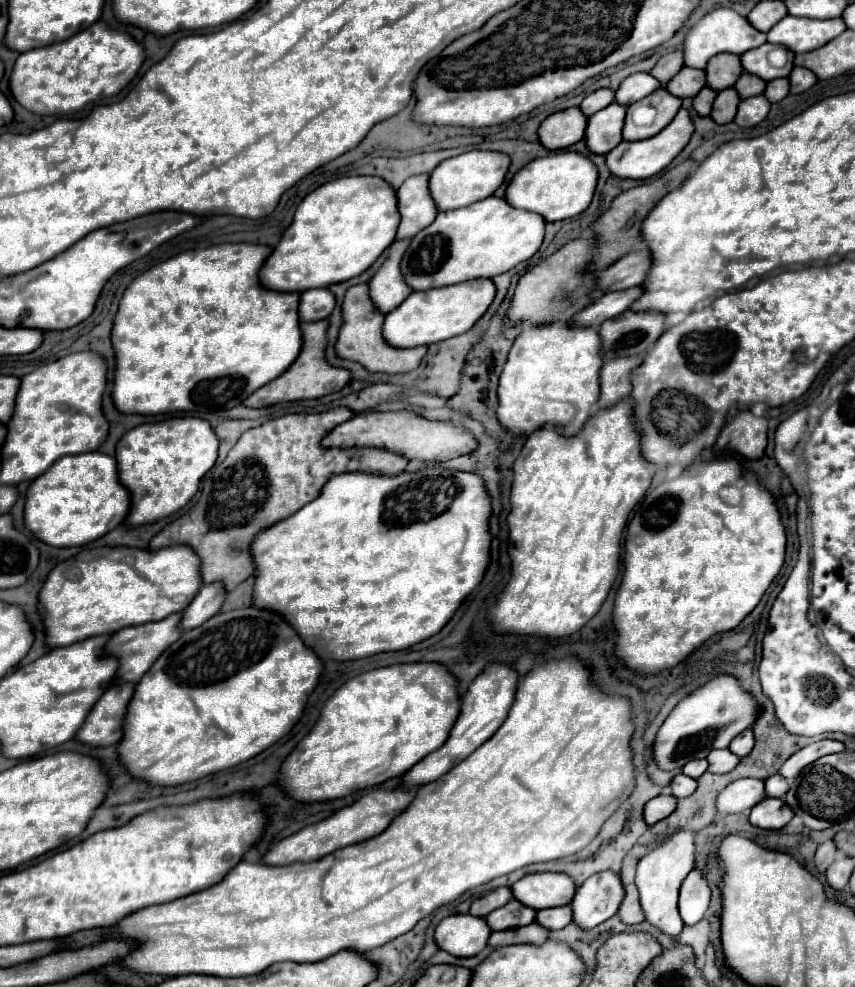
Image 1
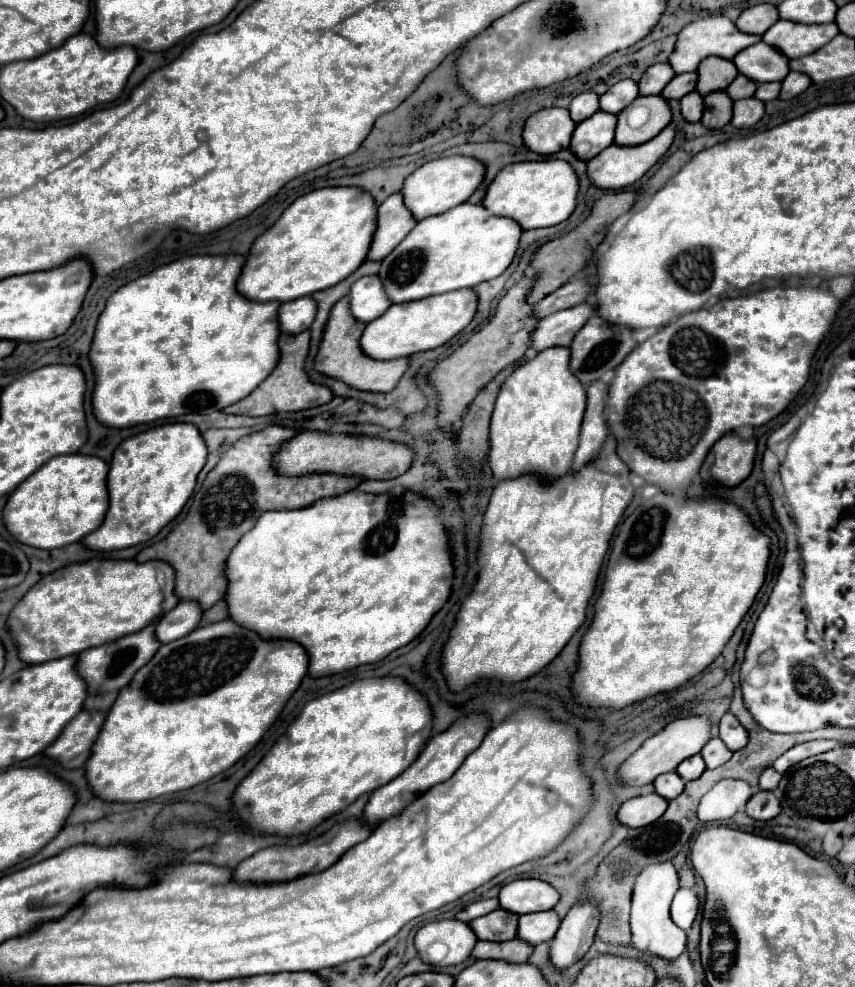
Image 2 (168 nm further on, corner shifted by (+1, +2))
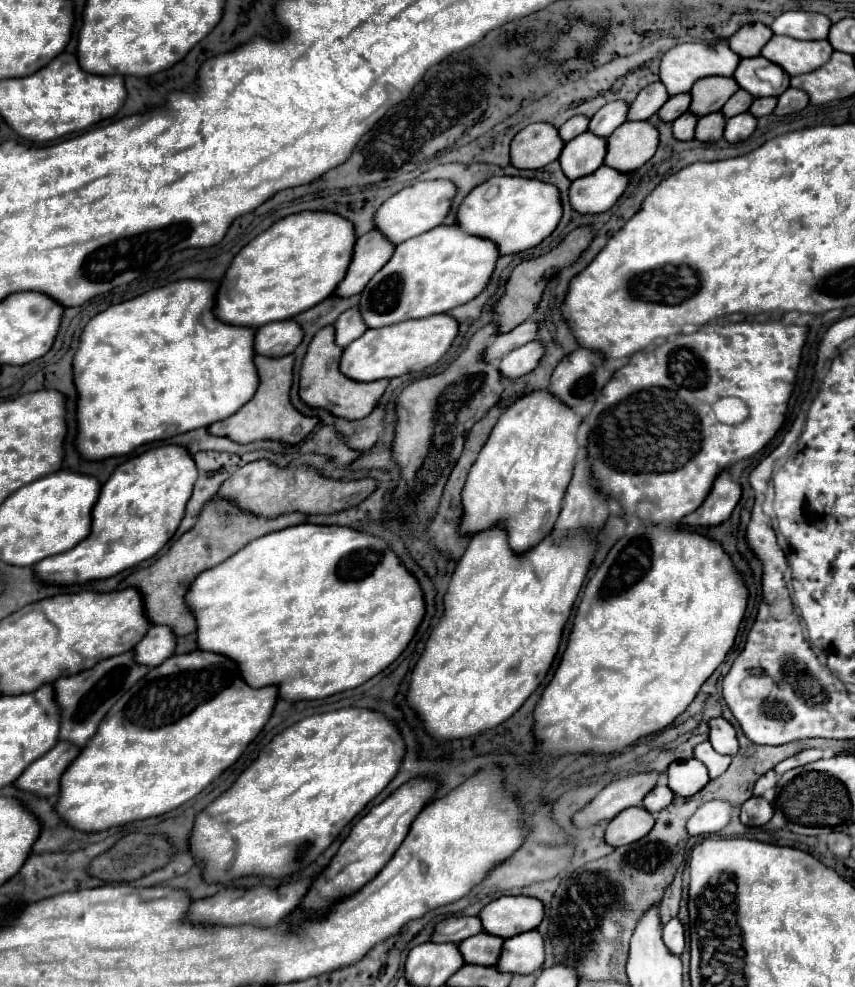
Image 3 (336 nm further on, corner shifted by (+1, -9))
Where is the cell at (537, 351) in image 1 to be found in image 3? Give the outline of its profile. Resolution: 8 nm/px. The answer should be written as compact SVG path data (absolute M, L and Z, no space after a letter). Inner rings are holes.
M531 390L517 398L497 420L493 426L489 440L479 452L477 462L473 464L465 488L463 488L463 524L461 532L479 532L491 524L503 522L509 530L511 548L517 552L525 552L537 542L545 538L555 526L555 520L561 510L561 502L569 480L573 476L575 456L577 456L577 428L581 424L581 416L577 416L569 406L565 406L557 396L549 394L549 390Z

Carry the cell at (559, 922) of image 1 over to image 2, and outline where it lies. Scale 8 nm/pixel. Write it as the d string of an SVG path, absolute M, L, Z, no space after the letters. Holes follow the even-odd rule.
M541 911L541 913L527 913L519 917L517 937L521 941L529 941L529 945L539 945L551 941L559 929L559 917L555 911Z

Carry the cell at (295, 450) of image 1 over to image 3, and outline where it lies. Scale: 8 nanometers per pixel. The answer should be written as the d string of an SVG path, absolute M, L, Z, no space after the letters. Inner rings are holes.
M213 496L201 510L195 526L185 532L161 558L157 558L151 566L135 570L129 574L119 588L135 586L141 590L145 600L145 610L151 624L169 624L177 636L185 636L197 628L195 614L185 604L185 594L193 580L207 568L213 568L233 556L237 550L247 546L251 540L265 536L273 530L281 530L285 526L295 526L305 522L309 516L303 512L289 512L277 518L257 516L253 512L241 510L233 500L223 500L221 496Z

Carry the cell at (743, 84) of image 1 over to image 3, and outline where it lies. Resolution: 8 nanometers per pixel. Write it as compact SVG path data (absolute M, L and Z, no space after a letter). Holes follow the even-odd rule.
M737 90L737 92L725 102L725 106L721 108L721 112L723 112L727 118L731 118L731 116L737 116L737 114L747 112L749 106L751 106L751 102L753 102L753 96L751 96L749 92Z

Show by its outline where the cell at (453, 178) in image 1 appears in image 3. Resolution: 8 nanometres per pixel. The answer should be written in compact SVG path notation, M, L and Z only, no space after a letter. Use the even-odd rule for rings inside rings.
M423 180L413 186L403 188L395 196L383 202L383 206L375 214L375 228L381 230L393 244L401 244L417 234L423 234L447 218L451 210L451 202L457 194L457 186L451 180Z

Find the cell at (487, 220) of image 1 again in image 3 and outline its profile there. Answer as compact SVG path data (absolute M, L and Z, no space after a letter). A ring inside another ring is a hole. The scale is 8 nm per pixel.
M457 224L437 226L421 236L405 240L395 248L393 258L365 286L359 300L363 320L369 328L383 328L411 318L449 312L487 288L499 256L495 242L467 234Z

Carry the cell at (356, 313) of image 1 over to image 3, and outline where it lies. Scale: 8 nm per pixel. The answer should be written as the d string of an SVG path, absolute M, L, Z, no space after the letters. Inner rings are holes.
M325 326L321 328L313 342L309 344L307 356L301 366L301 382L299 382L299 396L305 404L315 406L315 408L327 408L331 414L349 418L349 420L359 420L365 418L373 412L373 408L379 404L383 392L389 386L389 380L373 380L373 382L357 382L347 378L339 370L343 348L335 344L335 328Z

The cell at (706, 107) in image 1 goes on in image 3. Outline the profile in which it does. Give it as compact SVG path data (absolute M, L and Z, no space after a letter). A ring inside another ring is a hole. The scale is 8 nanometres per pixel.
M683 112L677 120L673 120L673 136L677 140L693 140L695 124L697 124L697 116L693 112Z

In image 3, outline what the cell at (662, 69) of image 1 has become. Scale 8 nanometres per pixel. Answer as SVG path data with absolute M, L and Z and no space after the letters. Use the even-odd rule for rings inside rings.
M653 82L639 92L639 96L635 98L635 102L629 108L627 118L629 120L647 120L655 112L659 112L659 108L667 102L667 98L669 98L669 94L665 90L665 84Z

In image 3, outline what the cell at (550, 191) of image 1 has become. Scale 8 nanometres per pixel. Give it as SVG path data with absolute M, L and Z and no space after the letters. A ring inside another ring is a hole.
M495 176L477 186L459 206L457 222L469 234L499 244L501 254L515 254L541 244L561 222L561 192L555 184L521 176Z

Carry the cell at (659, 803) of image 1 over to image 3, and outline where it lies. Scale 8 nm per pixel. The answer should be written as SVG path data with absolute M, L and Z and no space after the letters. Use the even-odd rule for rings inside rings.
M633 806L623 810L619 816L615 816L605 830L605 840L611 846L625 846L629 842L637 842L653 828L653 814L647 812L643 806Z

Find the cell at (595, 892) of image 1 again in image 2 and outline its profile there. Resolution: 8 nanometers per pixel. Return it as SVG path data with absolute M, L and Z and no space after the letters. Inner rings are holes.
M591 903L573 905L561 921L557 935L551 939L549 963L555 971L567 971L589 951L599 925L599 911Z

